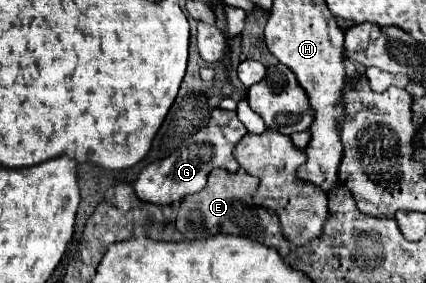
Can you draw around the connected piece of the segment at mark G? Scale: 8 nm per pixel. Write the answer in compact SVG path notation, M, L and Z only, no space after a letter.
M215 109L213 115L211 115L211 121L207 123L207 127L199 129L195 135L185 139L183 145L173 155L169 155L163 161L147 165L139 173L137 181L133 183L135 195L145 203L173 205L173 203L179 203L187 195L199 193L207 185L207 175L215 167L223 167L231 173L239 171L239 163L233 157L233 149L245 135L247 135L247 129L237 119L237 113L225 111L225 109Z

